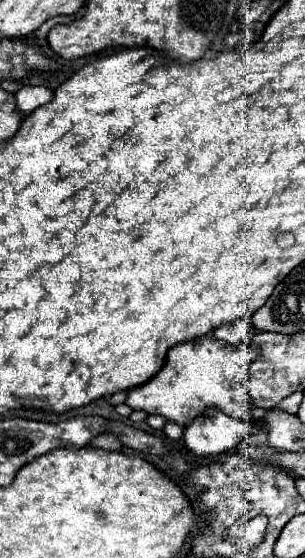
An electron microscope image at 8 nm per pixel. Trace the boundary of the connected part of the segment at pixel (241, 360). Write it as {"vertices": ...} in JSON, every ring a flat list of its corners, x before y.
{"vertices":[[203,335,195,341,177,343,173,345,173,349,169,347,161,371,155,377,151,377,145,385,133,387,125,403,131,409,157,413,167,417,169,421,177,421,179,425,189,425,197,415,203,413,205,407,211,405,225,411,227,415,251,423,253,405,245,387,245,377,249,363,253,363,253,357,257,357,257,353,251,345,223,343,213,335]]}

